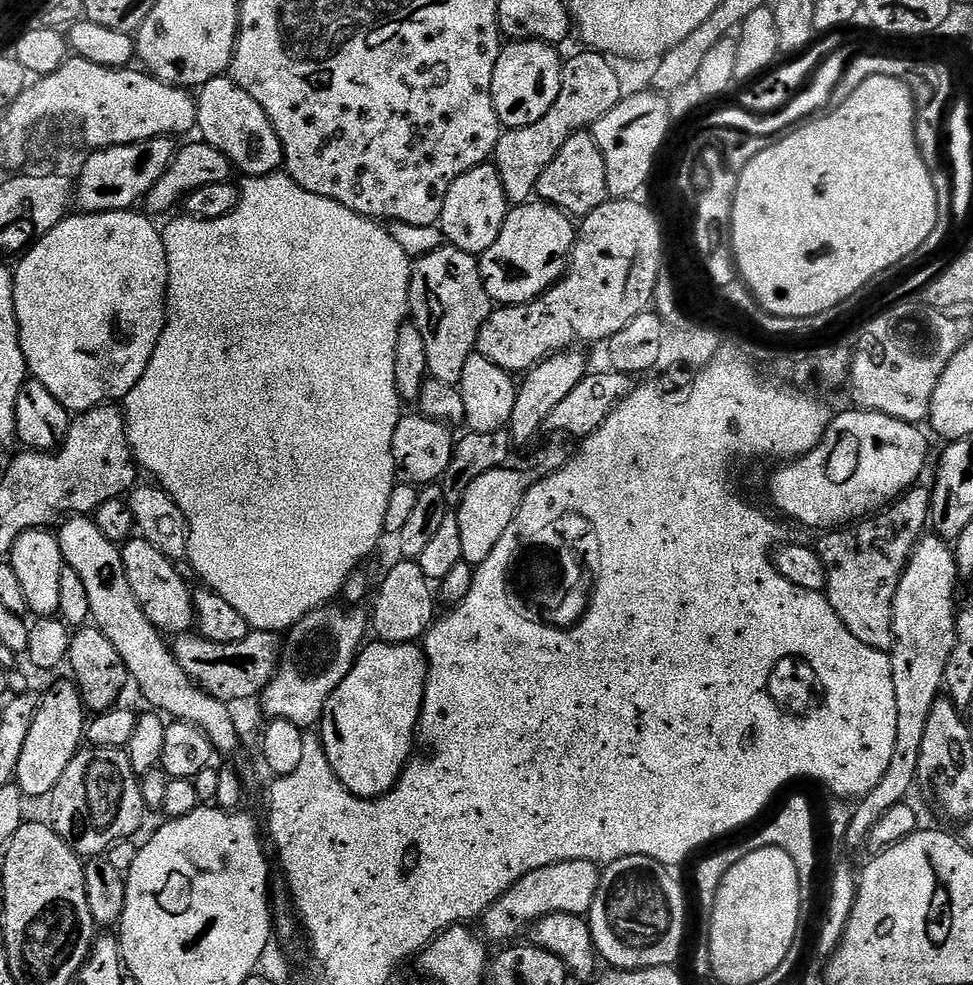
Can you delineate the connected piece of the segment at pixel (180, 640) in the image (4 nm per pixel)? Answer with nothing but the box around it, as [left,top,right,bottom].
[170,630,282,702]

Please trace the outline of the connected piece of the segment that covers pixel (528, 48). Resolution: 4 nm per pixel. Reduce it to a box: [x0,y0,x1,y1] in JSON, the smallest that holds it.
[492,40,562,129]

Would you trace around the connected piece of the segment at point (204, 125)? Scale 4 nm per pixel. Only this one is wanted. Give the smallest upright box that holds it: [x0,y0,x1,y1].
[196,75,284,177]

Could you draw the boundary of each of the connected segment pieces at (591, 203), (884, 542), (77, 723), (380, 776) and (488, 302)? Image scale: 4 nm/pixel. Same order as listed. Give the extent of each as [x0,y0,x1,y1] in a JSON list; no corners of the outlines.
[[535,131,609,218],[818,487,932,652],[14,678,86,797],[318,642,428,800],[408,246,494,385]]

